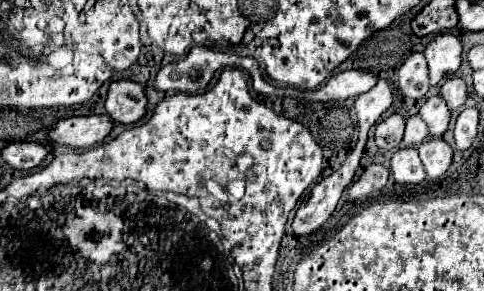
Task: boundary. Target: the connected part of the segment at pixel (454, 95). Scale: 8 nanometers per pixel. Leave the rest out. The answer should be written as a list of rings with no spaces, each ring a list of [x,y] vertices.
[[[459,77],[447,79],[443,83],[443,87],[441,87],[441,95],[447,101],[447,107],[451,111],[455,111],[455,109],[463,107],[465,101],[467,101],[467,83],[463,79],[459,79]]]

